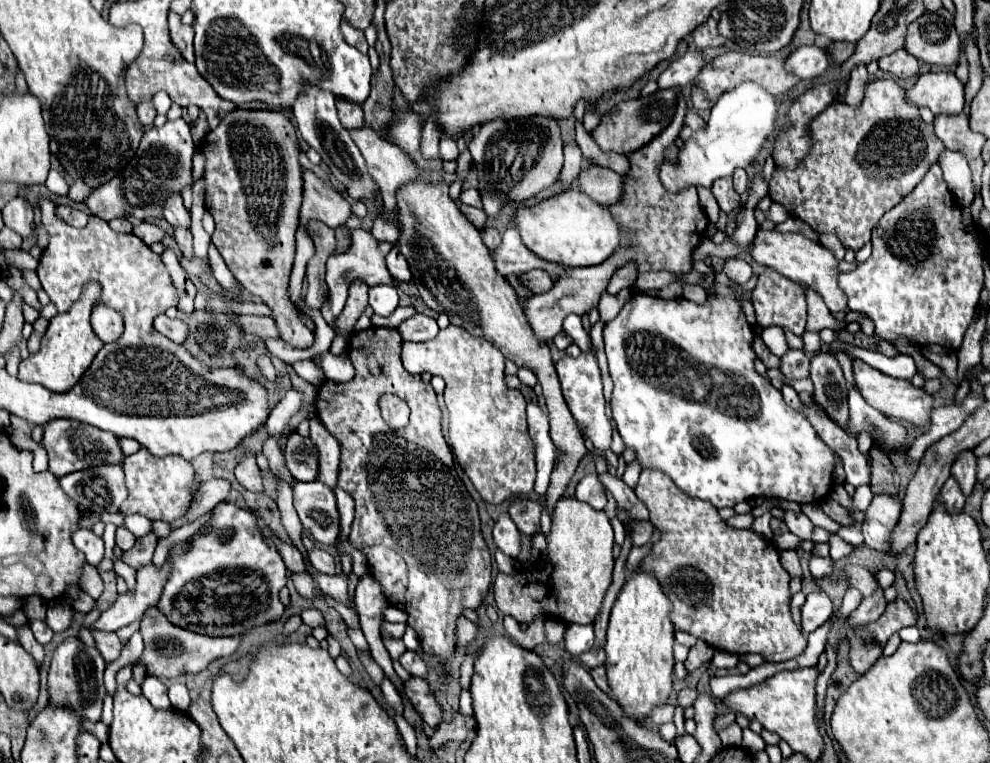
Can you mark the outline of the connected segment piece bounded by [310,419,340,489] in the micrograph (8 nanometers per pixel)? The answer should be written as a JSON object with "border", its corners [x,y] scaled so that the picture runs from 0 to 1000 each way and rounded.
{"border":[[[323,549],[313,552],[313,575],[323,591],[323,623],[321,630],[333,636],[337,641],[341,625],[341,607],[343,607],[343,581],[333,565],[329,565]]]}

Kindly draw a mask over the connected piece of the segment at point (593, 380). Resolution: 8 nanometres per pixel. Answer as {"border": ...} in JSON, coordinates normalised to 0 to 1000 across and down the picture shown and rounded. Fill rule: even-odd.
{"border":[[[600,457],[586,463],[584,471],[580,473],[564,473],[562,476],[562,489],[568,505],[568,518],[580,544],[580,549],[584,552],[584,557],[588,560],[588,567],[596,573],[596,578],[600,581],[602,588],[612,591],[616,588],[616,575],[618,575],[618,560],[616,552],[612,547],[612,526],[608,520],[608,497],[606,497],[606,484],[604,484],[604,473],[602,473],[602,463]]]}

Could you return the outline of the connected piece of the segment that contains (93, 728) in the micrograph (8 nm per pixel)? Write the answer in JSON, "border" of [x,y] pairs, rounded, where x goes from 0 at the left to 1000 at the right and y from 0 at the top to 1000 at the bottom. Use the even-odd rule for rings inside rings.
{"border":[[[85,944],[83,946],[83,954],[95,962],[102,974],[109,971],[109,953],[103,945],[91,946]]]}

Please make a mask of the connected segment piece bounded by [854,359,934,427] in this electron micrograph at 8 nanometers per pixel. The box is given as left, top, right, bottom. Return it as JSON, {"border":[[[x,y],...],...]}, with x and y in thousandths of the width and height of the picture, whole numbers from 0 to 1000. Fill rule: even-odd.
{"border":[[[869,471],[863,473],[863,497],[865,497],[865,510],[873,518],[873,523],[885,533],[887,539],[891,539],[897,547],[905,547],[905,549],[913,549],[919,552],[923,557],[939,557],[939,544],[943,536],[943,520],[933,512],[931,507],[923,507],[919,499],[913,497],[903,497],[897,491],[891,491],[887,484],[881,484],[879,478],[871,476]]]}

